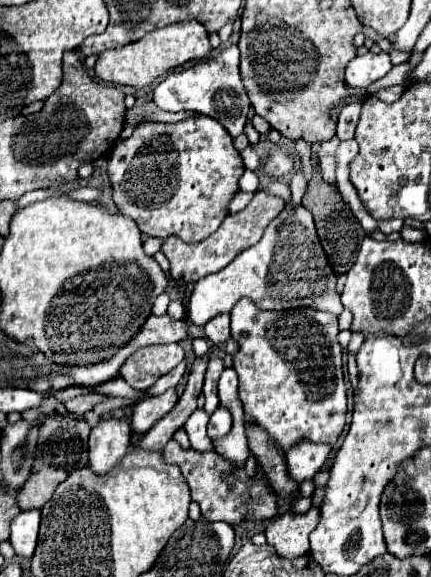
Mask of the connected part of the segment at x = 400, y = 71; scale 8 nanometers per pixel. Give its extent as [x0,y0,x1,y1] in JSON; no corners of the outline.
[367,62,411,93]

